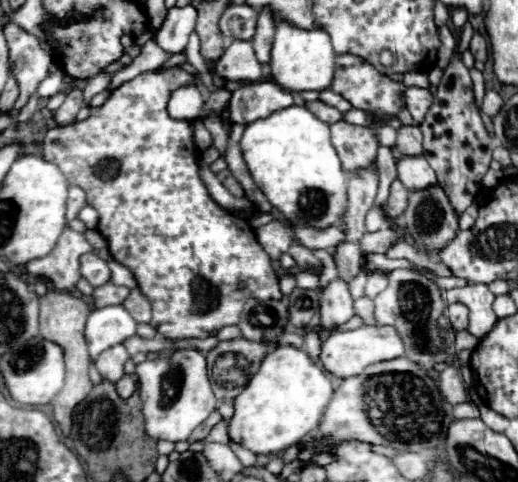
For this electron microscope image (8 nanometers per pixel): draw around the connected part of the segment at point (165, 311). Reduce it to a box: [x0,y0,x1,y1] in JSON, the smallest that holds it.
[44,67,282,339]

